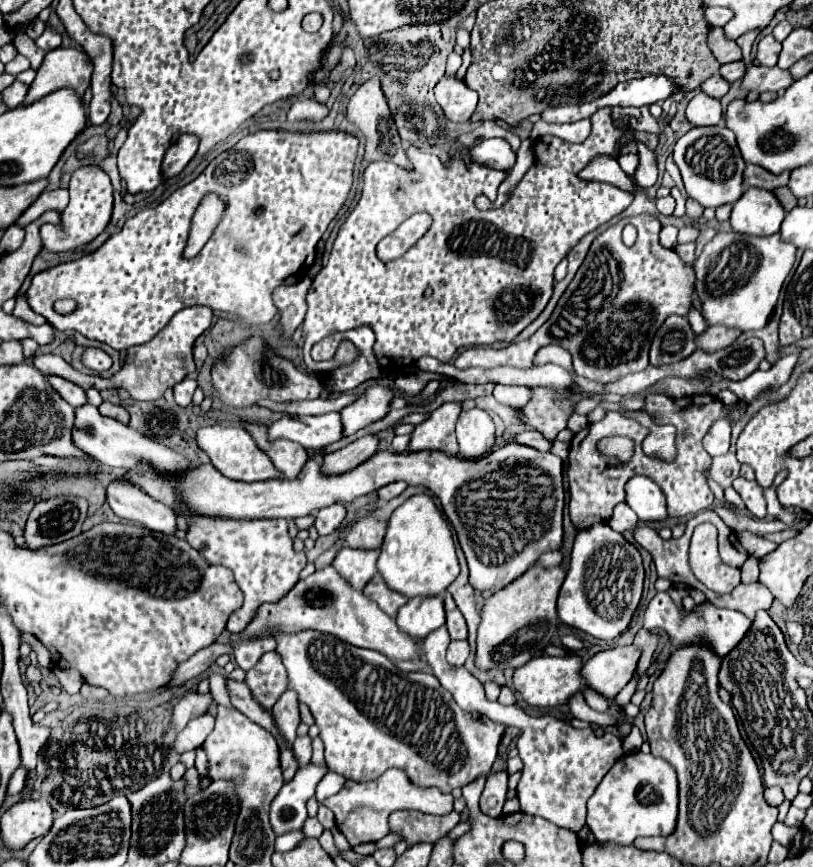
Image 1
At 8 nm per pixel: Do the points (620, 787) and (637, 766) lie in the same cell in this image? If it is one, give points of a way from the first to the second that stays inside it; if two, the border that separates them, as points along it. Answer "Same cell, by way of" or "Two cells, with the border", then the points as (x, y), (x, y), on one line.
Same cell, by way of (631, 778)

